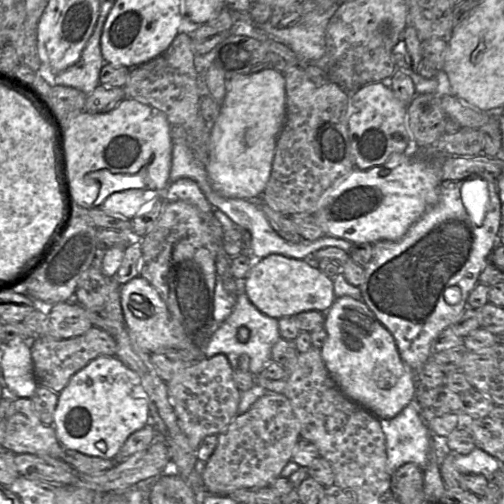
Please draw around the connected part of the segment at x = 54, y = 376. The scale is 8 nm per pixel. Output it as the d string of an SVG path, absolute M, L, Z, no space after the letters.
M93 326L83 335L69 339L56 340L48 336L41 337L33 341L30 352L39 387L59 394L71 378L92 360L100 356L116 356L116 342L110 334Z

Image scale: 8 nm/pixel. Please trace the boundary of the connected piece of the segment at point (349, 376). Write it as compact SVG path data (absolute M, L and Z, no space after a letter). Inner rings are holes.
M343 296L325 312L327 333L321 349L322 359L339 390L381 421L398 415L414 402L417 392L415 374L401 359L389 331L362 300Z

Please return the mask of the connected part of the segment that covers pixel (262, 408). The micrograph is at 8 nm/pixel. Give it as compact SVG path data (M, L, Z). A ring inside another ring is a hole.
M268 393L260 397L246 413L237 415L229 426L217 435L217 446L214 452L206 463L200 464L200 477L204 490L212 495L228 495L231 491L241 488L269 486L291 460L299 438L299 424L290 400L280 393Z

